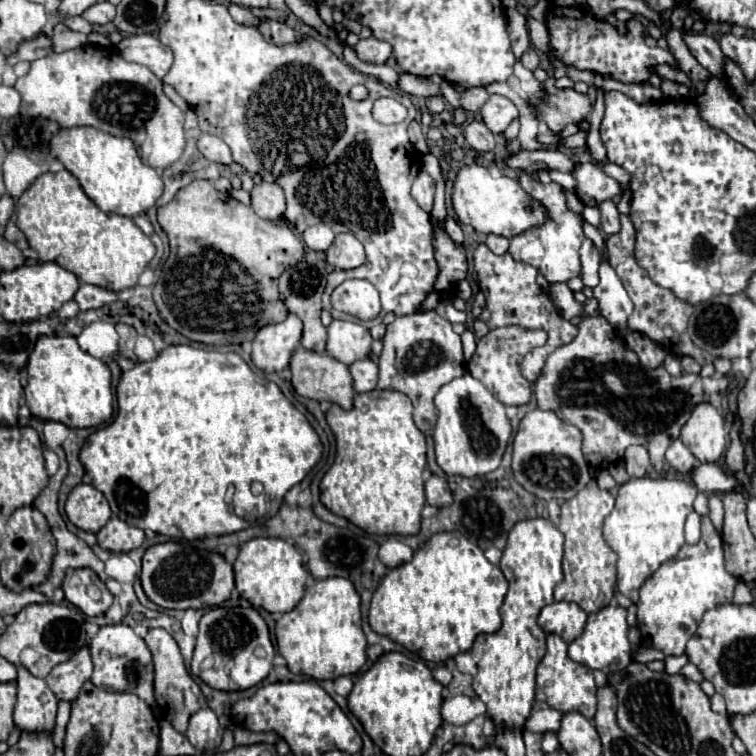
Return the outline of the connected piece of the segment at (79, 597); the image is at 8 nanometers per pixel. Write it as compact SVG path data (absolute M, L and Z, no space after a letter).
M89 568L67 572L63 580L63 592L65 598L87 616L101 616L113 604L113 594Z

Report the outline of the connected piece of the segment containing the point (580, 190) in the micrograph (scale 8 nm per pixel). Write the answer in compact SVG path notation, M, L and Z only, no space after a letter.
M575 164L575 170L571 174L577 182L577 198L587 206L599 206L601 202L621 194L619 182L609 178L599 164Z

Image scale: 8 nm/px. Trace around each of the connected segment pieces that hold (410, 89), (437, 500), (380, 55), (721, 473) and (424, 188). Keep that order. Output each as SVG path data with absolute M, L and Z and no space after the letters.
M401 72L399 90L405 94L411 94L411 96L439 96L441 94L441 88L437 84L433 84L429 78L413 76L413 74L405 74L405 72Z
M431 476L425 482L425 494L427 494L427 502L431 506L437 506L437 508L449 506L453 502L453 494L449 490L447 480L445 478L439 478L439 476Z
M367 38L367 40L359 40L355 44L355 54L359 60L363 62L369 62L369 64L385 64L391 56L393 48L391 44L383 42L383 40L377 40L377 38Z
M699 464L693 472L691 472L691 478L695 482L695 486L701 490L701 492L729 492L729 490L741 490L739 488L739 480L723 470L721 466L717 464Z
M419 172L419 176L415 178L415 184L411 188L411 196L415 198L415 202L427 214L431 214L431 210L433 210L433 196L435 196L435 180L427 172Z

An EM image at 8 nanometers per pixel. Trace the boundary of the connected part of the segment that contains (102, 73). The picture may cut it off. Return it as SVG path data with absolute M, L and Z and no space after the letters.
M75 48L39 58L29 72L15 82L23 110L33 118L55 120L61 128L93 126L113 136L131 138L141 152L141 160L155 170L177 162L185 150L183 110L163 92L161 80L141 64L121 60L115 48Z

